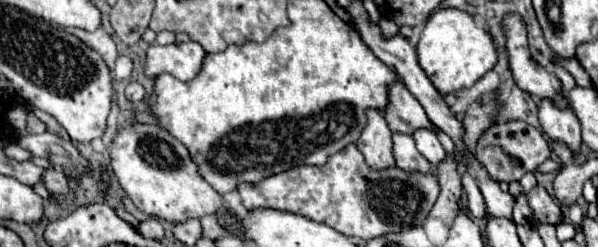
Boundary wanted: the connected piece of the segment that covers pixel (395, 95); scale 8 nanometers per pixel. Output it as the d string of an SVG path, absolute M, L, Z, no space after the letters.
M401 81L389 87L389 105L383 111L387 125L393 133L403 133L403 135L413 135L419 129L429 129L429 131L439 131L431 119L427 119L427 113L423 111L421 103L405 89Z

